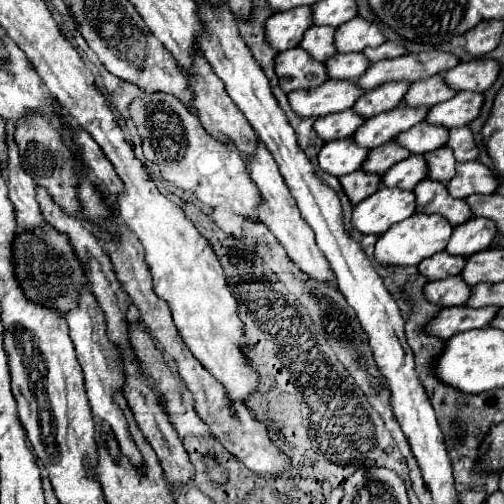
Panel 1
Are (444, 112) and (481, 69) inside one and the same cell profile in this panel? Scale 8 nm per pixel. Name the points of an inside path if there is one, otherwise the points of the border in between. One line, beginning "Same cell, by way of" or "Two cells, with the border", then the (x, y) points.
Two cells, with the border (456, 92), (465, 90), (483, 94)

